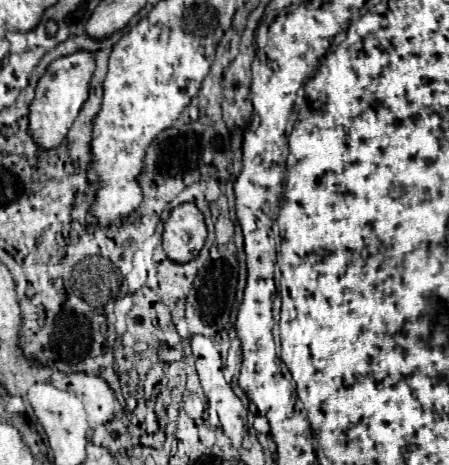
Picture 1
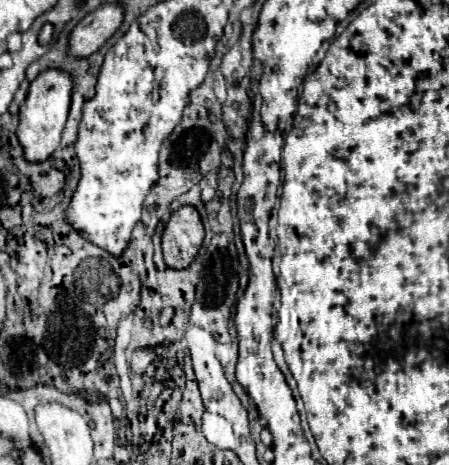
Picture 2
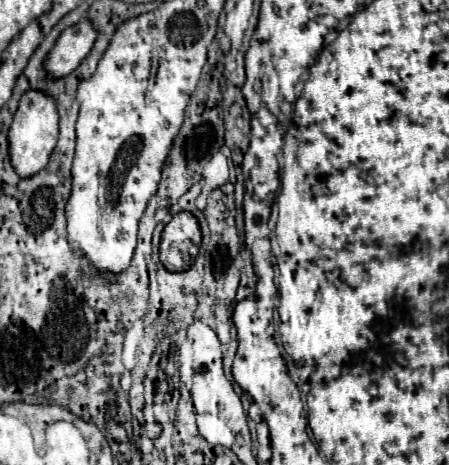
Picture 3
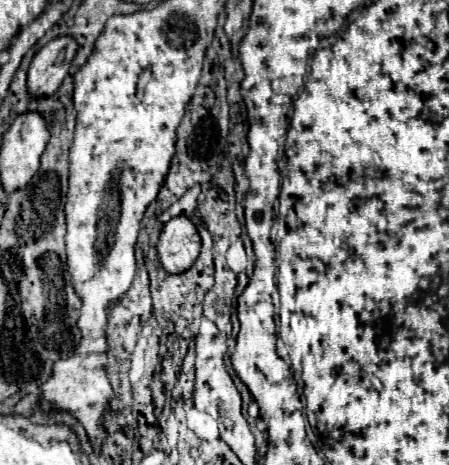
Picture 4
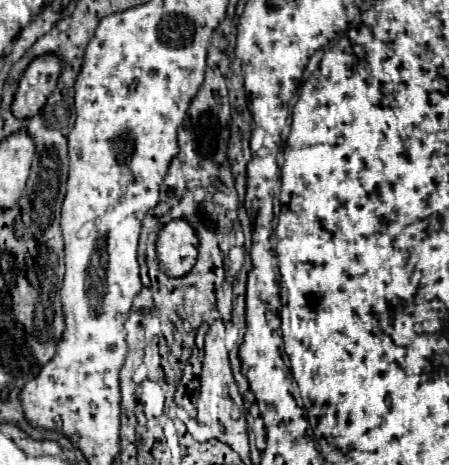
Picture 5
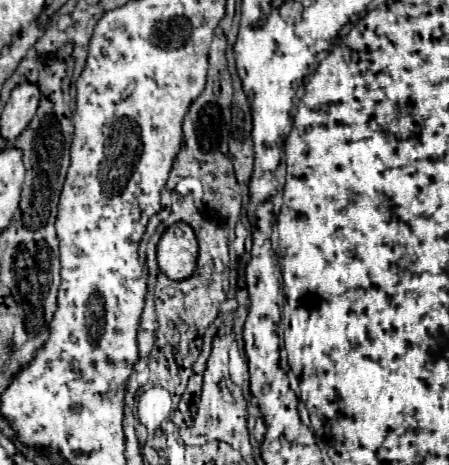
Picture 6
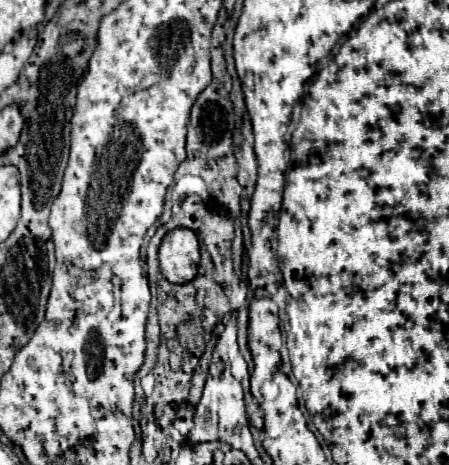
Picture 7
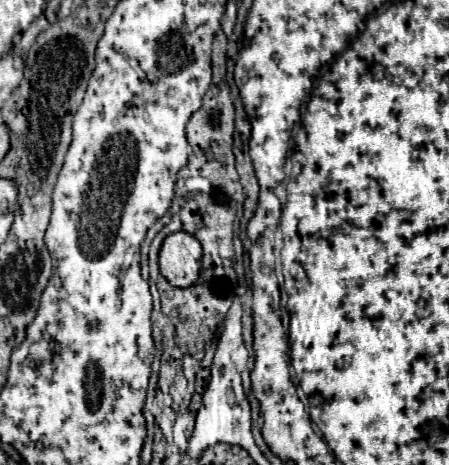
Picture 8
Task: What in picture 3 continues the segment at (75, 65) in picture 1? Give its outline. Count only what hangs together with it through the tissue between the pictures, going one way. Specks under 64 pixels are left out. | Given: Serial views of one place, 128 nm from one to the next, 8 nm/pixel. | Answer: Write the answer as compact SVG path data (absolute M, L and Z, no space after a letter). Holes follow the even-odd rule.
M28 90L20 100L20 106L8 130L8 142L10 142L8 152L16 174L34 176L36 172L40 172L48 164L48 158L56 146L56 138L58 138L58 112L54 98L50 98L44 92Z

